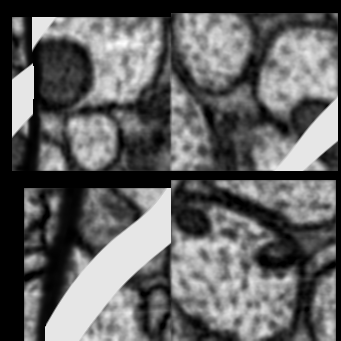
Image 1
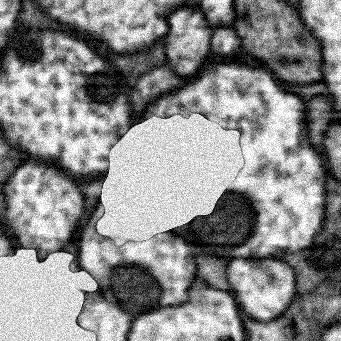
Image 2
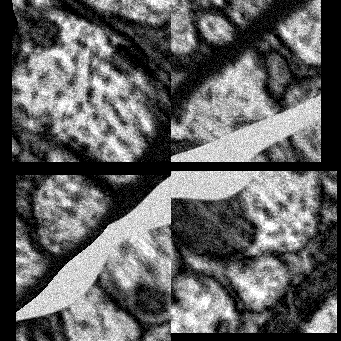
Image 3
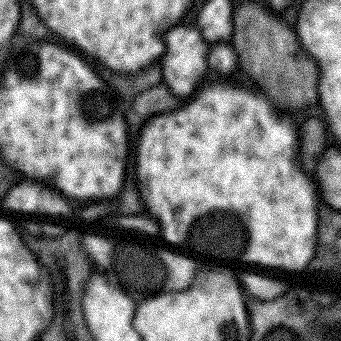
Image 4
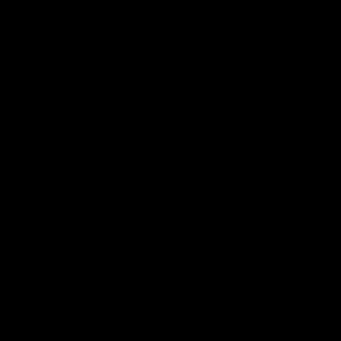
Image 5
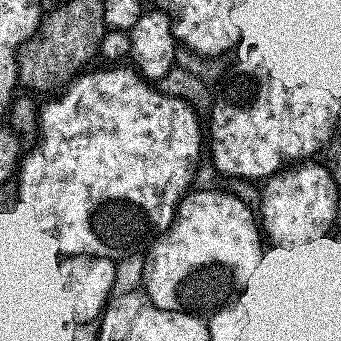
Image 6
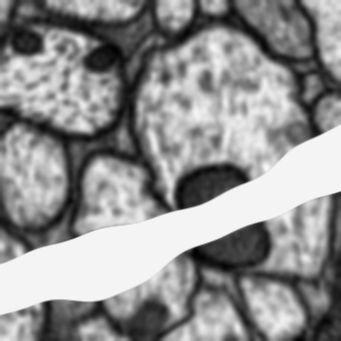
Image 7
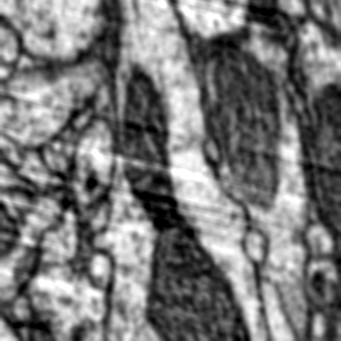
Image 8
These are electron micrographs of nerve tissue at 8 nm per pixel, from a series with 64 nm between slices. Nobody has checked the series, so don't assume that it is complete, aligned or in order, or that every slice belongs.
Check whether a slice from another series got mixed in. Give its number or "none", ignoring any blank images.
8

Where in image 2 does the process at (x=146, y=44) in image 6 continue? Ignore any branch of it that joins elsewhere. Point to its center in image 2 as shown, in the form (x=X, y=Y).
(x=187, y=45)

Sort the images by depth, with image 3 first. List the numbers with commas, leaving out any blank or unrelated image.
3, 7, 1, 2, 4, 6

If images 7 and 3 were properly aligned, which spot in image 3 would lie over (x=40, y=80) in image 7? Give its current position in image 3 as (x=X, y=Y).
(x=65, y=87)

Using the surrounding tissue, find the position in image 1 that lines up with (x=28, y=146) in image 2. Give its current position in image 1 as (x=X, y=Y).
(x=206, y=324)

